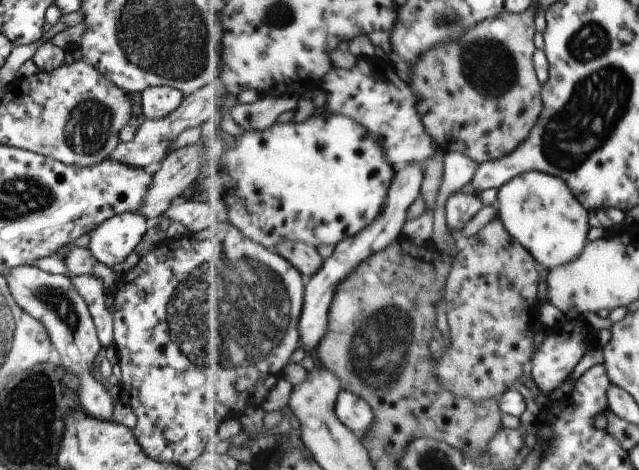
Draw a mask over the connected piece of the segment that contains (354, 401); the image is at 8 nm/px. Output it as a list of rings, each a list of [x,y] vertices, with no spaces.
[[[348,390],[339,393],[335,410],[344,425],[360,437],[366,436],[374,425],[373,407],[362,396],[357,396]]]

